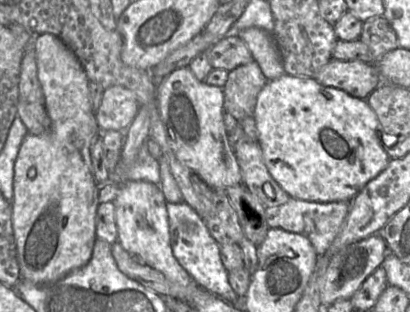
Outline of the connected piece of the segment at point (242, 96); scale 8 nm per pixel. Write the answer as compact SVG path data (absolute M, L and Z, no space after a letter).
M255 60L229 71L227 82L223 87L223 120L227 133L240 125L241 120L245 117L253 116L257 96L267 82L268 80Z

